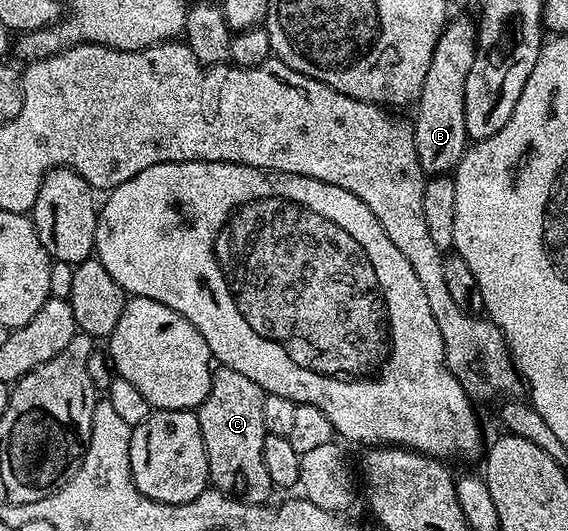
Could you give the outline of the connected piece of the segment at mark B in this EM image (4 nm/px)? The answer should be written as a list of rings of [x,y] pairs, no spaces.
[[[464,16],[449,19],[445,24],[438,46],[434,46],[434,58],[430,58],[430,70],[426,70],[426,82],[422,82],[422,94],[414,105],[418,162],[429,177],[455,173],[470,147],[464,107],[466,78],[476,53],[476,25],[475,19],[467,20]]]

